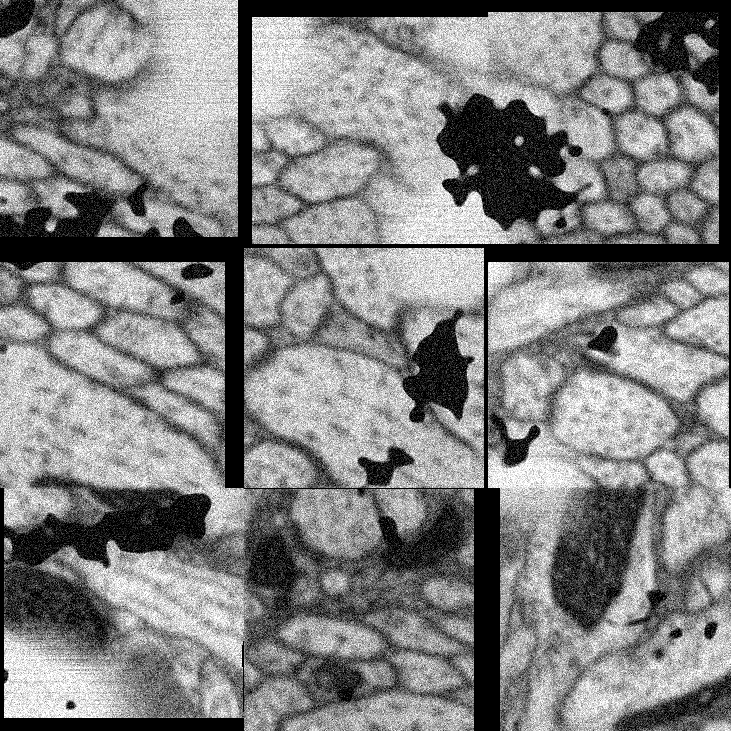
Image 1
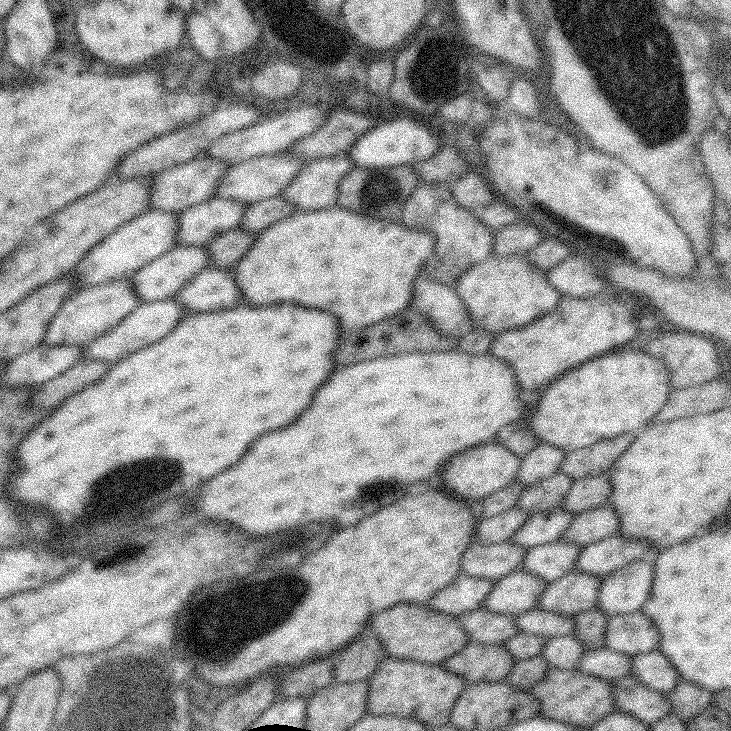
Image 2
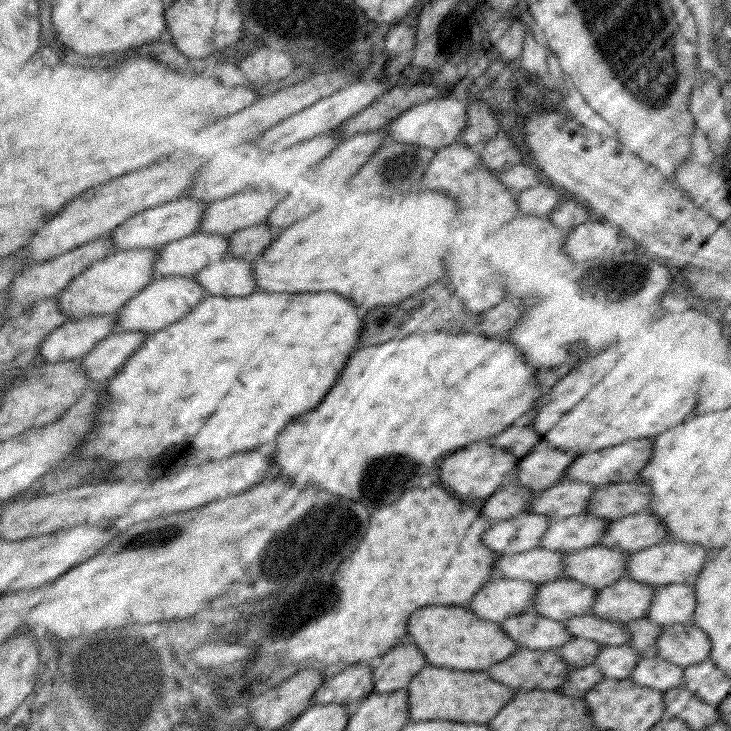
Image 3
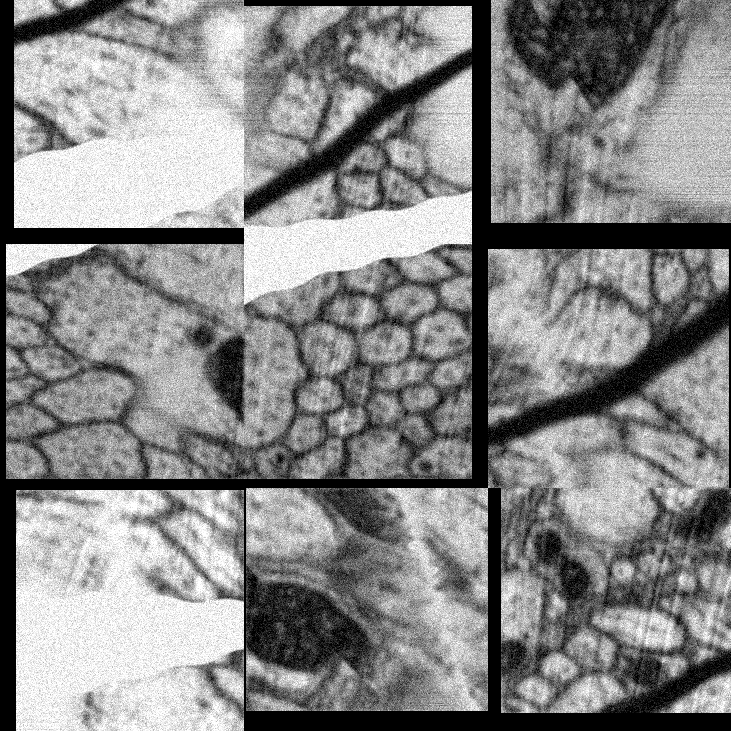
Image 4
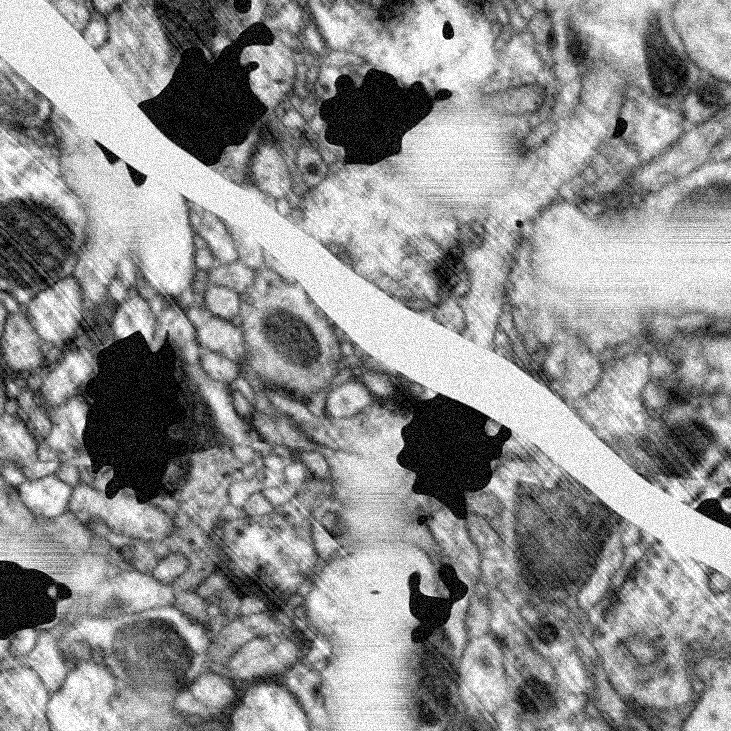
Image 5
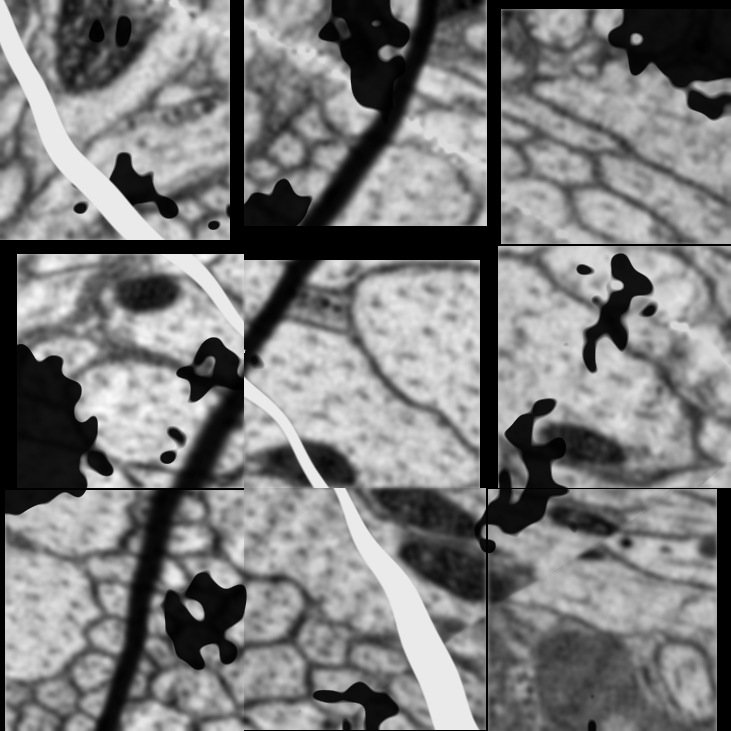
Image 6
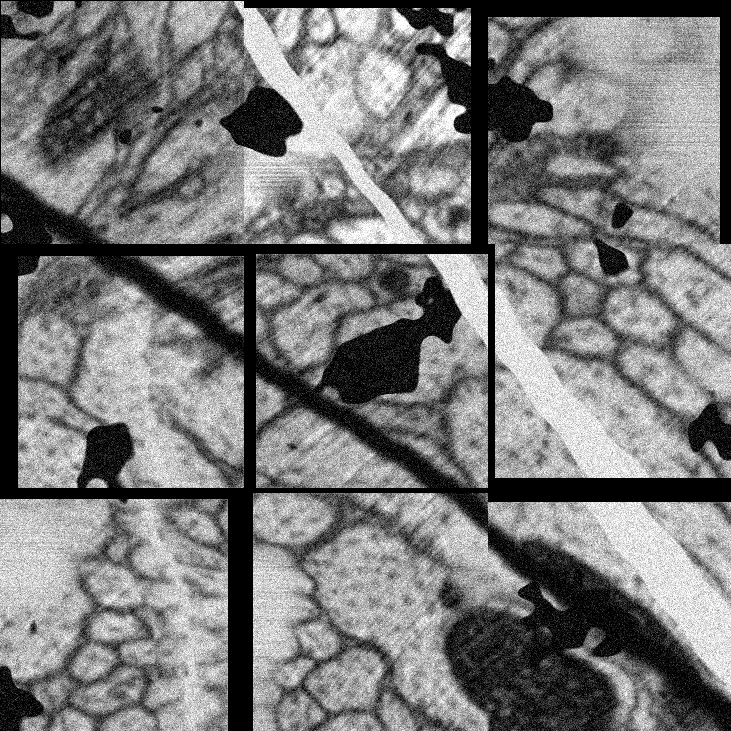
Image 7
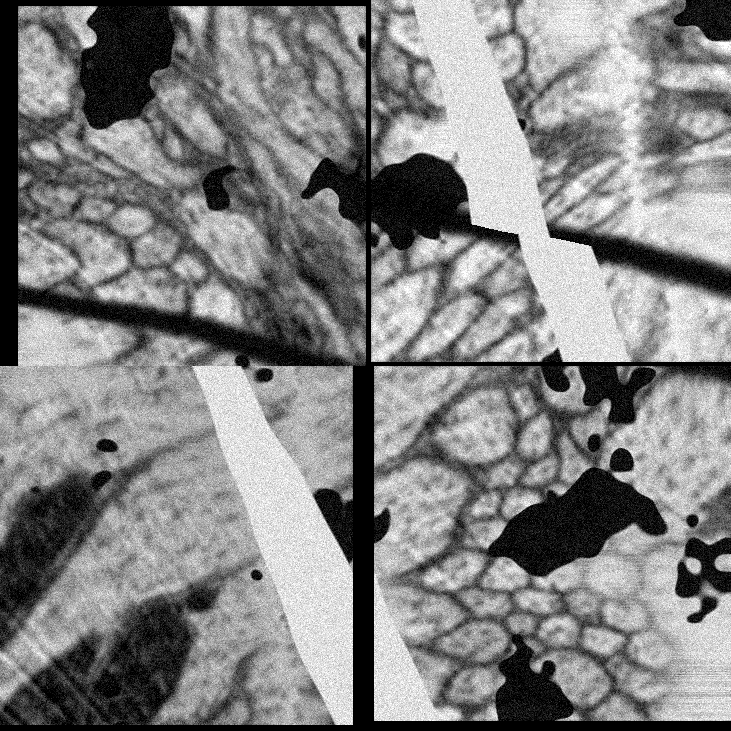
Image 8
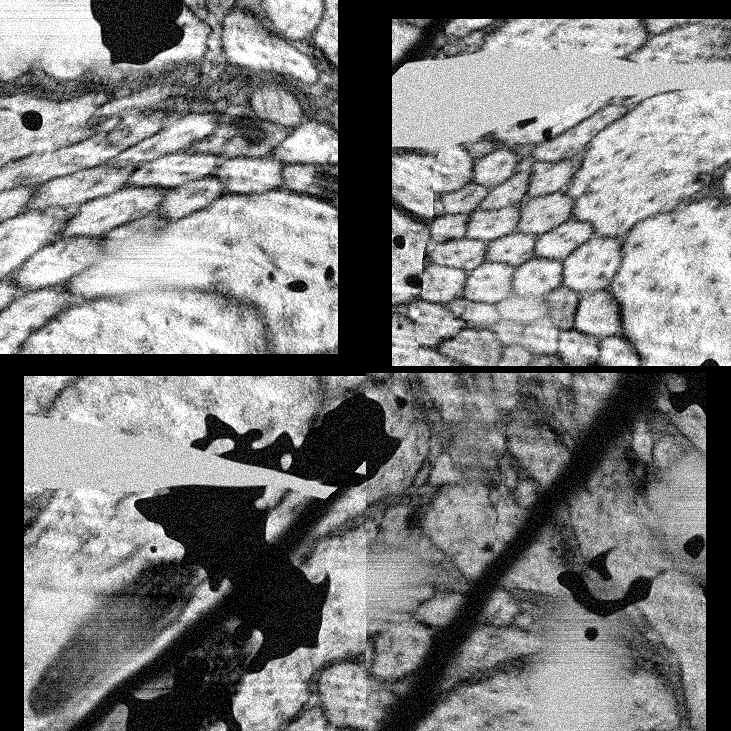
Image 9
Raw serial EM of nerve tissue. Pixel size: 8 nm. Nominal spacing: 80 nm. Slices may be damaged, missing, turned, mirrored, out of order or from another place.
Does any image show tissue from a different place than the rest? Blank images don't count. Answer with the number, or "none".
5

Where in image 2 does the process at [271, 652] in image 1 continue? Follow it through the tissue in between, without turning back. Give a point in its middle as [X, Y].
[441, 169]

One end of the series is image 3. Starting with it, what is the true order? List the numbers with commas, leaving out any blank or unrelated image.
3, 6, 2, 1, 4, 7, 9, 8

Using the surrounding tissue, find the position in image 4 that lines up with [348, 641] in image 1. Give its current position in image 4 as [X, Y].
[640, 626]

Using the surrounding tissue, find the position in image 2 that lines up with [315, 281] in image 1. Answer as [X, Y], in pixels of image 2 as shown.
[422, 290]

